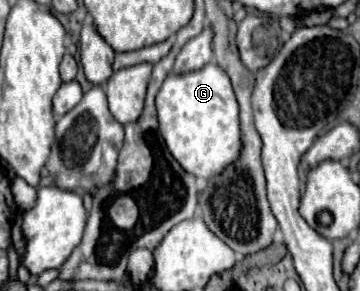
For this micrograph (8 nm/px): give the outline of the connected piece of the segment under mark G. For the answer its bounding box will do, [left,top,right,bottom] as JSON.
[156,65,242,179]

